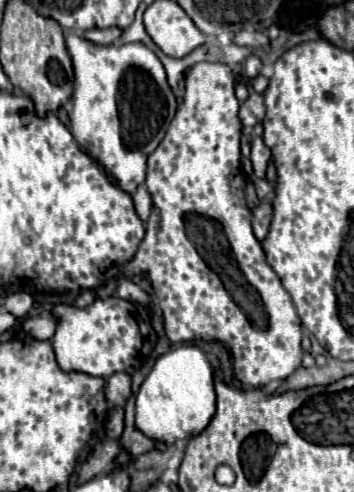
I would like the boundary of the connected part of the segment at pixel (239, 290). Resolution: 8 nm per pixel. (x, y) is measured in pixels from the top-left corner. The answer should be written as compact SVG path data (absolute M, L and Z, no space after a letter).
M196 63L188 77L186 77L186 95L182 105L176 111L176 117L172 119L168 133L164 135L162 143L156 147L156 151L148 157L148 175L146 175L146 187L152 195L152 203L154 209L150 213L150 219L146 223L146 237L142 239L138 253L134 255L134 259L126 265L124 275L128 278L139 273L146 273L152 281L158 305L164 313L164 331L166 337L170 339L170 343L190 343L196 339L204 339L204 341L222 341L228 345L228 349L234 355L234 375L240 383L250 385L250 387L264 387L270 381L276 379L286 379L288 375L292 375L300 365L302 365L302 321L292 305L292 299L288 297L286 289L280 285L280 279L276 277L276 273L270 269L270 265L264 259L260 241L256 239L254 231L252 231L252 211L246 203L246 193L244 193L244 185L246 185L246 177L244 171L240 167L240 135L242 135L242 123L238 119L238 99L234 95L234 75L230 71L228 65L224 63Z

